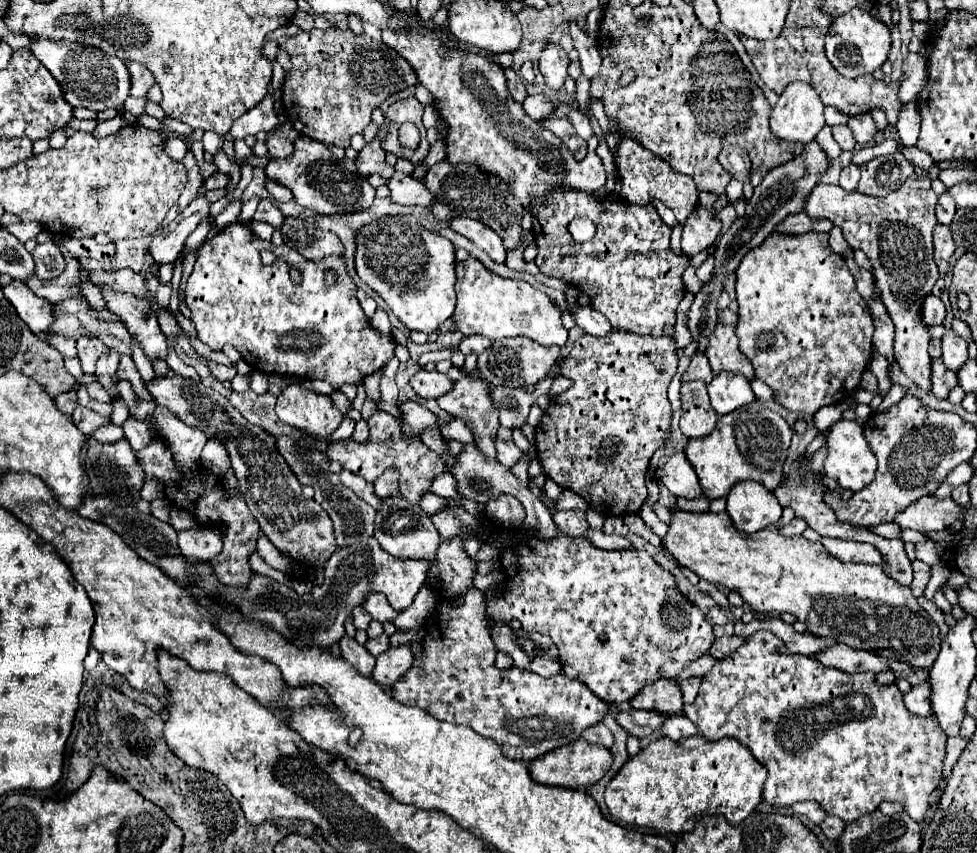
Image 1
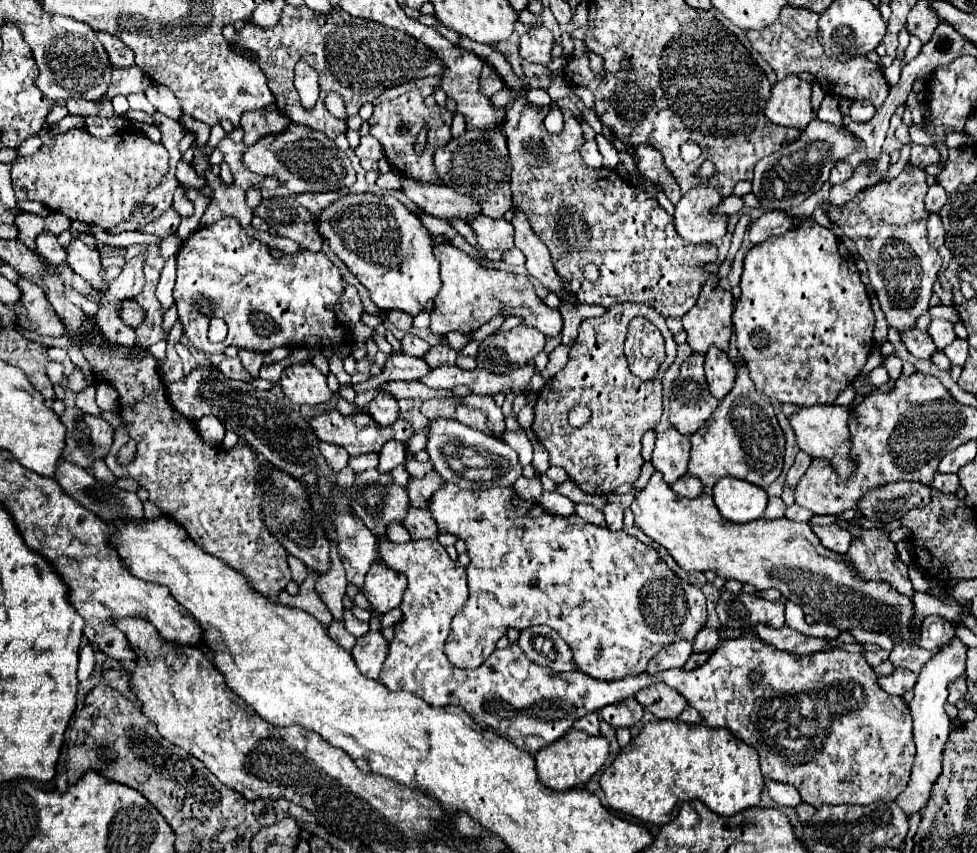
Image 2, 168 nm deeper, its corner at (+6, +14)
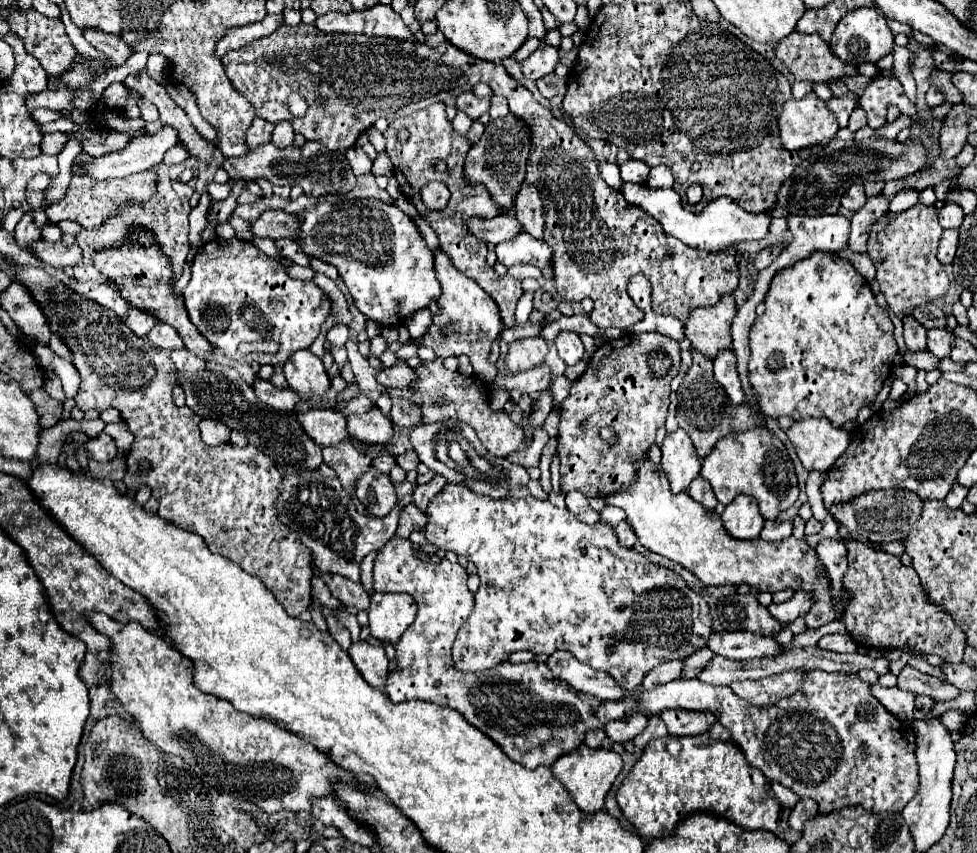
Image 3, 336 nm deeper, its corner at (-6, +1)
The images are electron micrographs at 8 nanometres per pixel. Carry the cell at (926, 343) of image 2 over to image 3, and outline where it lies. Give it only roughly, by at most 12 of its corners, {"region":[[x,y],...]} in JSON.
{"region":[[912,316],[904,318],[908,350],[926,350],[926,328]]}

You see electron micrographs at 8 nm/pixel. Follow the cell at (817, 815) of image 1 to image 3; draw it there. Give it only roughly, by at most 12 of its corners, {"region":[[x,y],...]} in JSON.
{"region":[[770,782],[774,796],[782,806],[794,808],[798,802],[792,790],[778,782]]}

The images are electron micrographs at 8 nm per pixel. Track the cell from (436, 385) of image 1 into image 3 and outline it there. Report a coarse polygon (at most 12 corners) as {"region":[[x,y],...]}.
{"region":[[404,360],[376,372],[386,388],[408,388],[414,370]]}

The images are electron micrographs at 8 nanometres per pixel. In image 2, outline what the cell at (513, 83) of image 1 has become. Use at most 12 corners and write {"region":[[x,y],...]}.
{"region":[[490,63],[482,69],[482,91],[492,97],[506,87]]}

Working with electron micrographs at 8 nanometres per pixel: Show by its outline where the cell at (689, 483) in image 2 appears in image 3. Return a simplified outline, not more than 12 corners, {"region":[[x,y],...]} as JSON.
{"region":[[702,476],[690,484],[688,494],[704,508],[714,510],[718,500]]}

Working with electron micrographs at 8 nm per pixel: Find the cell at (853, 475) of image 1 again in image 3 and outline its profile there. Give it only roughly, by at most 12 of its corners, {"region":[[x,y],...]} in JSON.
{"region":[[826,418],[798,420],[786,434],[806,470],[828,470],[850,432]]}

